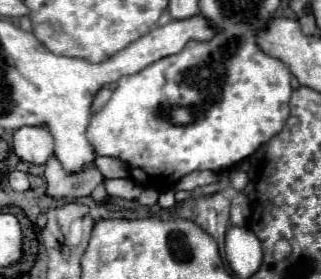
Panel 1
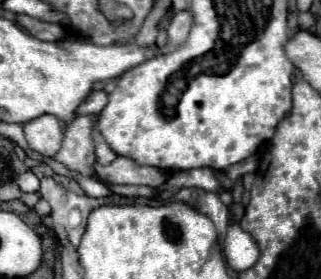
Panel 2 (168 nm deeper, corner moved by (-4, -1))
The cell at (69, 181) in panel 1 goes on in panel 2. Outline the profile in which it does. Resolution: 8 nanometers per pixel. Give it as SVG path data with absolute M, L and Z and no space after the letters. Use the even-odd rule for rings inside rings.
M75 116L65 126L65 140L55 156L67 168L81 172L83 176L93 174L95 162L95 148L93 148L93 126L95 120L91 116Z

